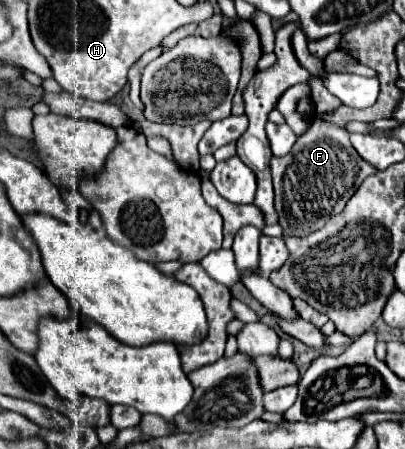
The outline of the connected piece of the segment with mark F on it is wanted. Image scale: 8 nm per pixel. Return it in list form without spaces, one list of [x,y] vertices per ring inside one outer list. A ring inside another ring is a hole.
[[[311,76],[309,78],[311,98],[317,106],[317,114],[313,120],[313,128],[303,134],[291,152],[281,158],[271,160],[271,174],[273,174],[273,186],[275,186],[275,208],[279,214],[279,224],[283,226],[283,232],[289,234],[291,230],[299,230],[301,236],[319,230],[325,226],[325,222],[341,210],[347,200],[357,192],[357,188],[363,184],[363,180],[377,172],[373,164],[369,164],[365,158],[359,156],[359,152],[351,146],[347,130],[341,130],[337,126],[331,126],[331,122],[325,120],[327,114],[335,112],[335,108],[341,106],[341,100],[323,86],[321,78]]]

